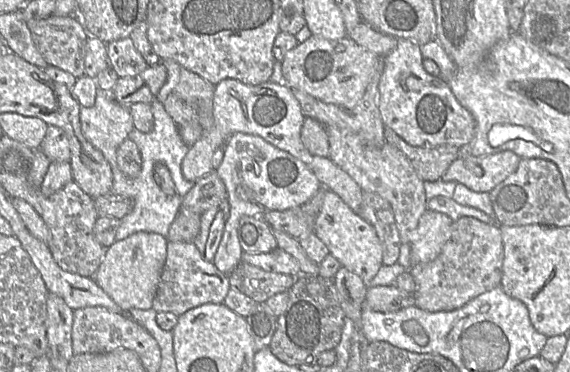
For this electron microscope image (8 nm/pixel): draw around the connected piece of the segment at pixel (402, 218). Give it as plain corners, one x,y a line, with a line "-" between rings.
332,126
325,127
329,141
328,158
345,171
363,192
378,194
390,203
401,243
410,245
416,238
419,219
428,209
424,181
417,175
410,161
388,143
381,148
369,147
350,131

